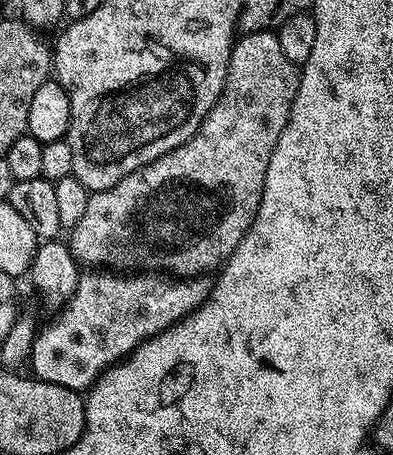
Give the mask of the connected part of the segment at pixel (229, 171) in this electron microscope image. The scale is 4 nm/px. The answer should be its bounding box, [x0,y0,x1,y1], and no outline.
[70,31,299,278]

